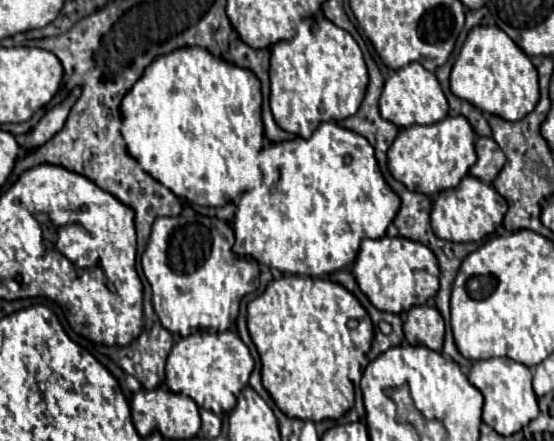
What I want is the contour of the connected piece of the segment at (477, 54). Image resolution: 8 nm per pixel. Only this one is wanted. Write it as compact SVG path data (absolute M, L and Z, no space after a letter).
M474 27L452 67L450 89L456 97L466 99L480 111L498 115L506 121L518 121L538 103L538 73L528 55L524 55L504 31L498 27Z

